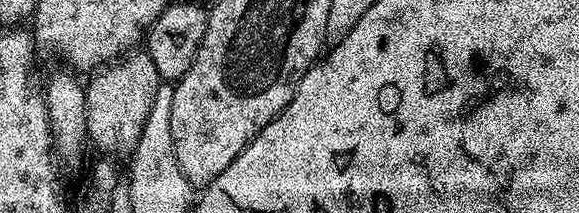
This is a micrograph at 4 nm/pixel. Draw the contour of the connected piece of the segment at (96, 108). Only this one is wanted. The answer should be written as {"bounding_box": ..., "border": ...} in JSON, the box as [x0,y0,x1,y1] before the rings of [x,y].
{"bounding_box":[85,51,160,151],"border":[[[134,51],[99,68],[91,77],[94,78],[85,82],[86,137],[94,140],[102,151],[133,150],[140,139],[140,131],[144,131],[148,111],[152,111],[152,103],[156,103],[160,84],[156,63],[152,63],[149,53]]]}

